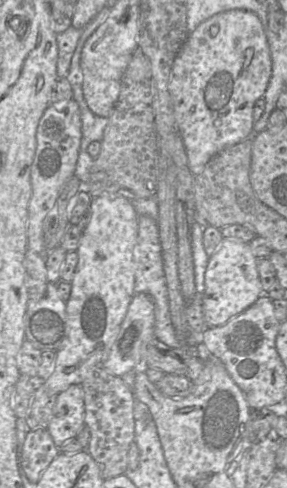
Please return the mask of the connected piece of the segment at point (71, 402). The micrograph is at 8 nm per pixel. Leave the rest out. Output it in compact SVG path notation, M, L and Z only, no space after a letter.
M71 385L56 396L55 415L47 431L54 444L60 447L65 441L76 439L85 427L84 390L82 385Z

